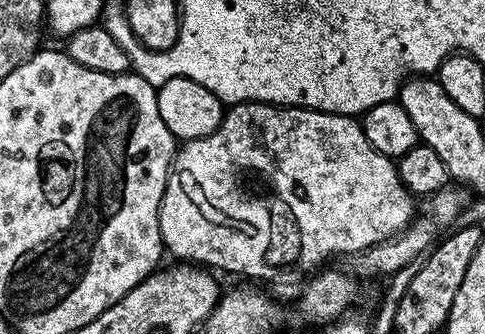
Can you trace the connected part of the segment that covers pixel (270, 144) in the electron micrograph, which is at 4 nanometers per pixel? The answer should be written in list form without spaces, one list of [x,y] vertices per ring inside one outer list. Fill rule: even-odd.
[[[240,102],[231,105],[222,115],[222,122],[216,132],[203,138],[192,138],[186,146],[177,151],[174,163],[170,165],[170,175],[164,188],[164,196],[160,204],[160,236],[162,245],[167,251],[175,254],[175,259],[186,264],[201,264],[215,271],[227,270],[230,274],[243,274],[243,279],[273,279],[277,270],[286,270],[295,266],[298,270],[310,270],[313,266],[321,267],[325,258],[333,254],[349,256],[359,250],[367,250],[370,246],[380,244],[389,238],[401,234],[416,217],[414,210],[415,195],[404,188],[398,175],[395,159],[384,156],[368,144],[368,136],[364,136],[361,121],[348,114],[326,114],[322,110],[308,110],[304,106],[276,106],[264,102]]]

